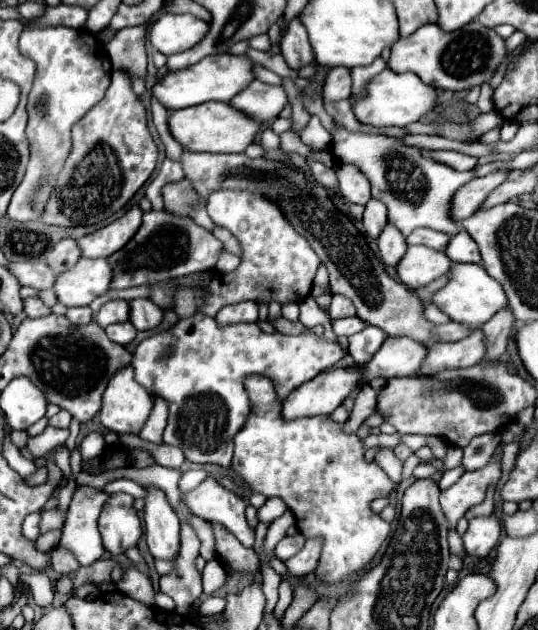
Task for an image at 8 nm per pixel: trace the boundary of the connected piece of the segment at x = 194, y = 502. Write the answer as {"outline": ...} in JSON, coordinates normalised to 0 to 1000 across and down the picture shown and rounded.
{"outline":[[[385,757],[370,773],[340,786],[340,795],[348,795],[348,805],[366,821],[411,830],[448,859],[452,868],[470,868],[474,846],[455,827],[455,795],[407,770],[396,757]]]}

